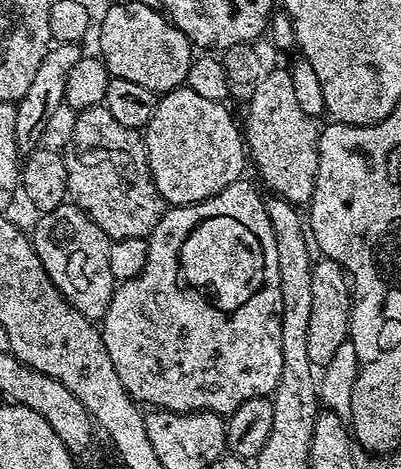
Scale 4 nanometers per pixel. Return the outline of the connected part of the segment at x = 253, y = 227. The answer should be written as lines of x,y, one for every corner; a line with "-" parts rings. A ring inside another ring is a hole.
238,180
232,182
230,186
223,188
223,192
219,192
215,196
211,196
202,202
193,202
189,206
174,206
166,209
165,213
161,215
159,224
155,224
153,233
150,234
147,239
149,251
147,252
147,264
143,268
143,272
138,278
132,278
131,280
120,283
113,291
113,299
99,326
101,339
107,348
107,356
111,356
111,364
115,364
115,372
119,372
119,380
123,384
123,388
132,396
133,401
138,404
144,404
149,408
174,410
176,414
192,414
195,410
210,410
212,414
228,416
235,412
235,408
239,408
239,404
243,404
247,400
272,395
273,389
279,384
279,372
283,372
283,336
281,335
281,313
283,312
283,304
279,296
279,252
275,252
275,232
271,232
271,220
267,220
265,198
263,197
262,191
260,189
257,191
251,183
245,181
246,180
-
219,218
229,218
229,220
237,222
239,226
243,226
243,228
247,230
247,236
243,234
245,242
243,242
243,238
233,238
233,240
231,240
231,242
233,242
233,248
235,248
235,260
231,258
231,260
215,262
215,266
221,266
221,268
213,268
213,270
215,270
215,274
213,274
213,288
215,288
215,284
217,284
217,292
221,292
221,296
223,296
223,278
225,278
227,298
231,298
231,302
233,302
233,304
229,304
227,308
217,304
217,300
215,300
215,296
211,294
209,288
205,288
205,286
201,286
201,284
195,284
195,282
189,278
189,274
187,274
187,270
185,270
185,262
183,262
183,250
185,250
189,238
191,238
201,226
205,226
207,222
219,220
-
243,288
251,290
251,294
249,294
243,302
237,302
237,300
241,300
241,298
245,296
245,294
243,294

